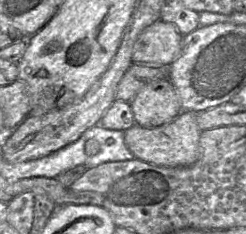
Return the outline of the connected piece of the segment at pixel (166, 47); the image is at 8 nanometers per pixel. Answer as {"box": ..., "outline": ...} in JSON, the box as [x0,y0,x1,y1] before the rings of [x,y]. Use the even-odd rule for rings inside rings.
{"box":[133,20,183,67],"outline":[[[158,20],[145,28],[133,48],[135,64],[169,67],[181,54],[183,35],[171,23]]]}

